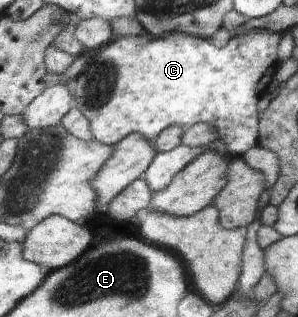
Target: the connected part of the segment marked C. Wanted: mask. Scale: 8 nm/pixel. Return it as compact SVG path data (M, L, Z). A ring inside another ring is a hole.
M250 30L242 35L233 33L227 45L217 47L211 40L180 32L158 37L147 32L116 37L102 46L96 56L90 58L85 70L71 82L73 103L89 119L93 139L101 144L115 145L131 133L154 140L168 126L188 128L203 123L216 130L217 140L225 146L230 158L243 158L249 149L257 146L257 102L279 68L277 44L281 38L281 33Z

